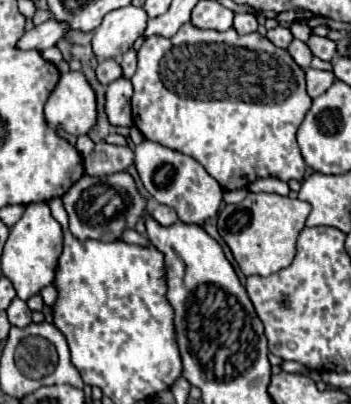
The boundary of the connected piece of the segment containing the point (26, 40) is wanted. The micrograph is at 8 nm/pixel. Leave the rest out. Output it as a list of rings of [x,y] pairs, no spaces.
[[[50,18],[50,20],[46,20],[44,24],[34,26],[32,30],[24,32],[24,36],[18,40],[16,48],[42,52],[42,50],[46,50],[46,48],[58,44],[58,40],[60,40],[66,32],[68,32],[66,24],[58,24],[58,20]]]

